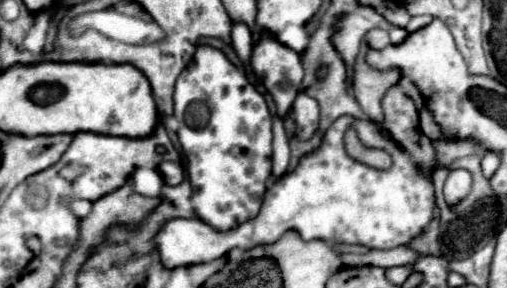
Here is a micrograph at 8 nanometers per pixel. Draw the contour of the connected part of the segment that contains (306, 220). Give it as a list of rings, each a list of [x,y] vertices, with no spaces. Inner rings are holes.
[[[392,85],[386,91],[382,109],[382,123],[350,119],[350,125],[356,127],[362,143],[386,149],[392,155],[390,169],[380,171],[350,159],[344,147],[344,133],[348,127],[346,117],[336,119],[326,129],[320,147],[304,155],[292,173],[282,175],[280,181],[266,191],[260,213],[254,219],[230,231],[218,231],[200,219],[168,221],[156,235],[162,263],[170,269],[208,263],[226,255],[234,247],[250,249],[254,245],[274,243],[288,229],[298,231],[306,241],[322,239],[328,243],[364,245],[368,249],[384,251],[408,245],[414,237],[422,235],[434,219],[436,197],[432,171],[436,169],[438,155],[432,141],[420,131],[414,101],[400,89],[400,85]],[[382,131],[388,131],[390,137],[384,137]]]

